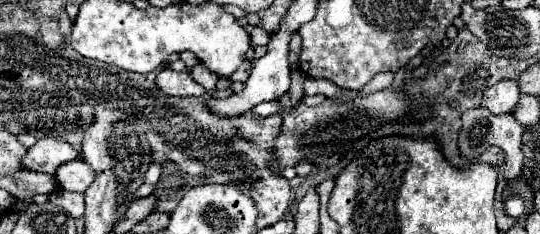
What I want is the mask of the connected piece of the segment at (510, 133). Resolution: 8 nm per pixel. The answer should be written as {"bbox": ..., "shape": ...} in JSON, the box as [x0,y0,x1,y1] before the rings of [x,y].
{"bbox":[459,106,523,180],"shape":[[[477,106],[471,108],[463,114],[463,128],[459,134],[459,150],[465,158],[473,160],[477,158],[485,148],[489,146],[499,146],[505,152],[505,178],[513,180],[521,174],[521,166],[523,166],[523,152],[521,152],[521,136],[523,136],[523,126],[517,122],[517,118],[507,112],[507,114],[491,114],[485,106]]]}

